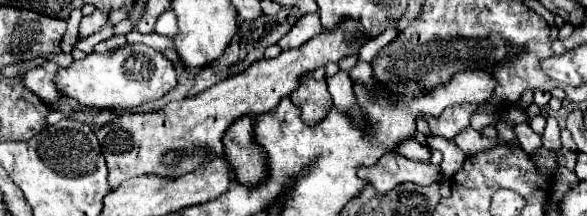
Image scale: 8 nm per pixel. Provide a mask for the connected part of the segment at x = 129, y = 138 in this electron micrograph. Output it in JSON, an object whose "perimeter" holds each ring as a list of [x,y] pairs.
{"perimeter":[[[343,21],[335,27],[335,31],[323,31],[313,37],[309,45],[283,51],[273,59],[255,61],[253,65],[249,65],[249,69],[225,81],[219,81],[217,85],[205,89],[195,97],[173,101],[169,111],[125,113],[125,117],[117,117],[111,123],[99,127],[95,135],[107,161],[109,189],[117,189],[125,179],[135,175],[157,175],[165,179],[181,177],[217,157],[223,157],[221,139],[235,119],[239,119],[241,115],[257,117],[275,109],[281,97],[291,95],[297,89],[303,75],[311,73],[313,69],[325,67],[329,61],[337,63],[347,55],[355,55],[361,43],[347,45],[343,35],[355,33],[357,29],[361,29],[357,21]]]}

